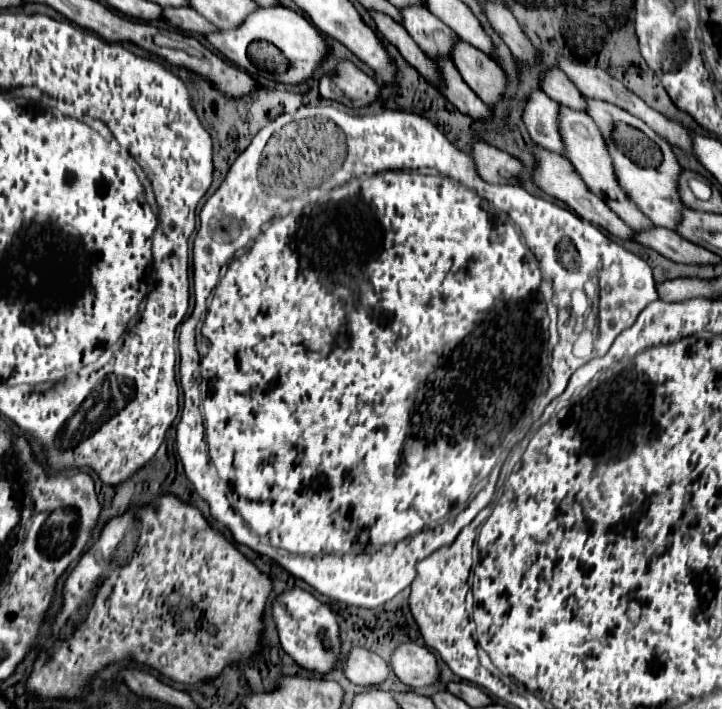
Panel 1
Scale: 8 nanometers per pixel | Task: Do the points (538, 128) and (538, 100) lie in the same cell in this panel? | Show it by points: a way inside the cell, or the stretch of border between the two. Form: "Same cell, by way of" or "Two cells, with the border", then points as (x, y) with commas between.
Same cell, by way of (533, 114)

